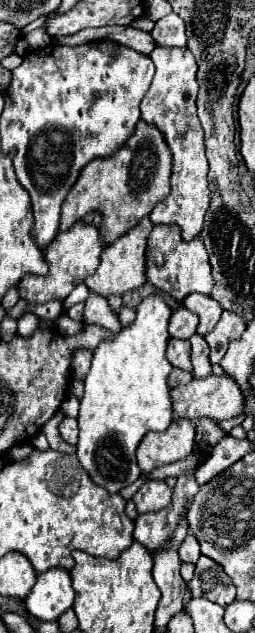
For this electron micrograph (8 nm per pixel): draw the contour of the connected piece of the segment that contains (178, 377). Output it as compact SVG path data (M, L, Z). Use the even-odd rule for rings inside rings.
M174 368L174 370L170 372L168 386L170 386L170 388L176 388L176 386L180 386L180 384L188 384L192 378L194 378L194 376L192 376L190 372L184 372L184 370L178 370L178 368Z

